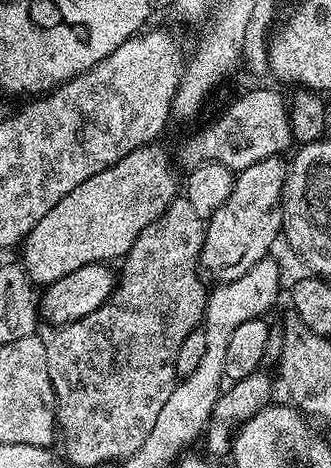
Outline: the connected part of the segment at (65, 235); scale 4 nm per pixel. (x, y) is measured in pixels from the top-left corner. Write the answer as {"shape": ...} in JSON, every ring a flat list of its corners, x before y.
{"shape":[[159,144,143,145,129,151,129,155,125,155,125,159,121,159,113,167,93,175,93,179,85,179,81,187,73,187,73,191,69,191,69,195,65,195,65,199,61,199,61,203,57,203,57,207,53,207,53,211,45,215,45,219,31,228,29,235,21,242,21,264,34,284,48,285,65,275,73,275,77,267,102,265,114,262,114,257,126,257,133,243,137,243,137,235,141,235,141,231,145,231,145,227,149,227,153,219,167,210,169,203,175,200,181,189,180,178,179,181,175,178,176,166,172,154,170,157,166,147]]}

